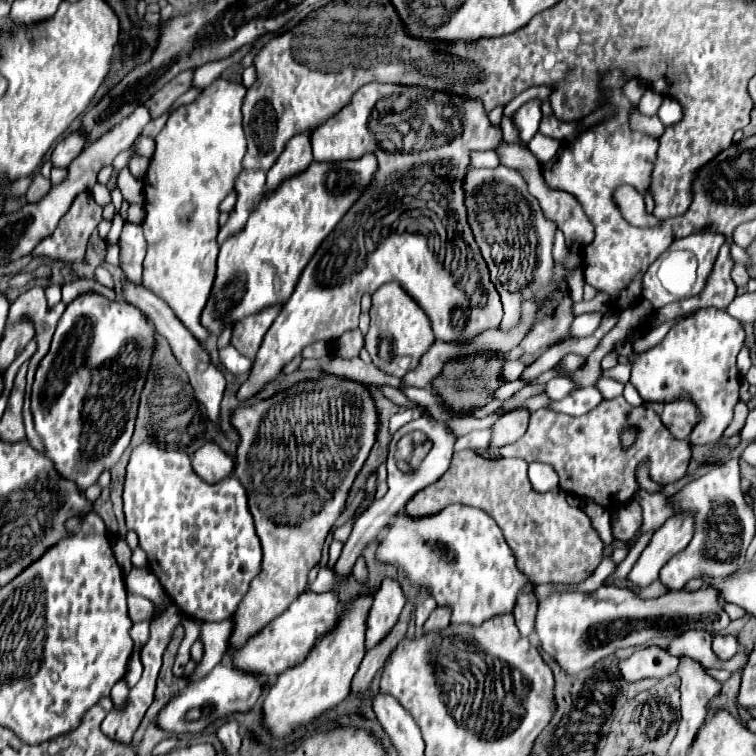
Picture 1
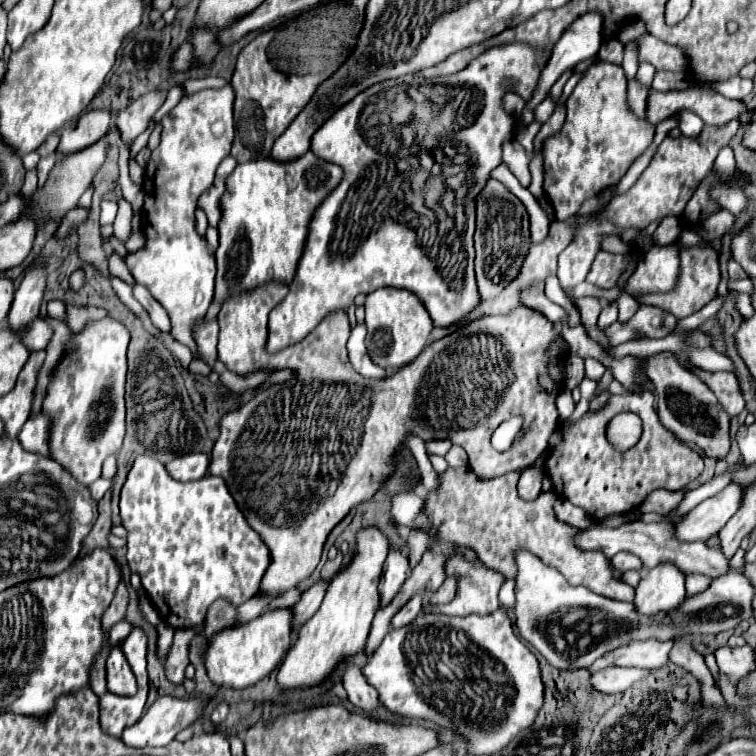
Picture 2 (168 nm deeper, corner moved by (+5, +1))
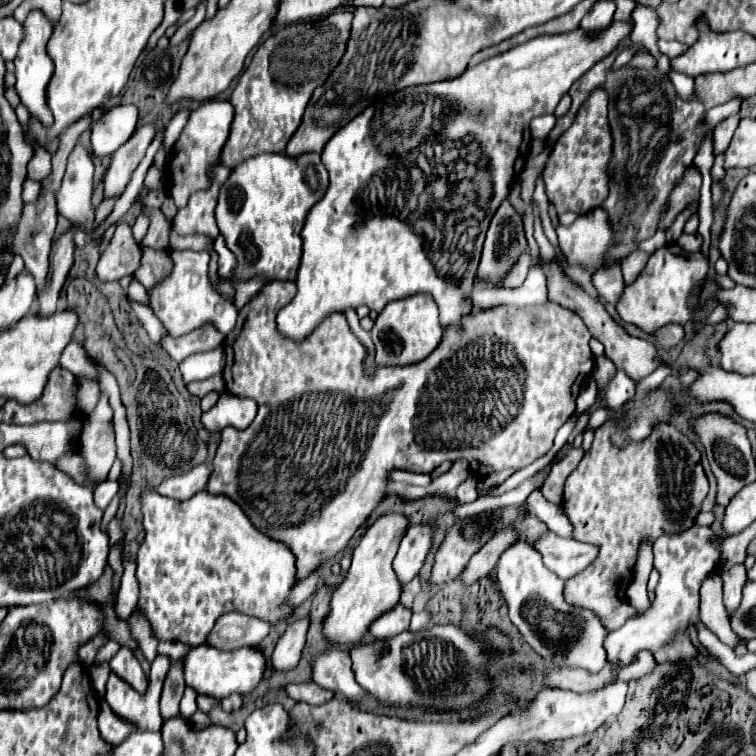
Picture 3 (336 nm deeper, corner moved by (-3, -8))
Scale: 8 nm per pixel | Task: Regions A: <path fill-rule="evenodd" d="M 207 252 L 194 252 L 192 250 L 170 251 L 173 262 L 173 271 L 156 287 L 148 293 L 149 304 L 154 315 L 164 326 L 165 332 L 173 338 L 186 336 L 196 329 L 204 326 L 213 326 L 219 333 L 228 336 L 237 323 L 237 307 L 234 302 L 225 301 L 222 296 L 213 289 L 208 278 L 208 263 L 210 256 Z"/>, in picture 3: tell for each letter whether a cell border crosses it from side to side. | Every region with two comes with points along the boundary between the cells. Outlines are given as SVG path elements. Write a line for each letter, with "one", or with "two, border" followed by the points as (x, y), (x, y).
A: one

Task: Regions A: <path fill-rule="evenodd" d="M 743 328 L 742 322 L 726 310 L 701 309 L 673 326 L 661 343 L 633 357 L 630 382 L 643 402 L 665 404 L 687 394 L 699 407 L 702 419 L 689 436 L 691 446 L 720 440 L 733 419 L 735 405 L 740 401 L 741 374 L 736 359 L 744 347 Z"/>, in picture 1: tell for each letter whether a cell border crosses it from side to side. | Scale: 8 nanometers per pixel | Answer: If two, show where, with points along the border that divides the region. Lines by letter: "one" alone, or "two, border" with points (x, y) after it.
A: one

